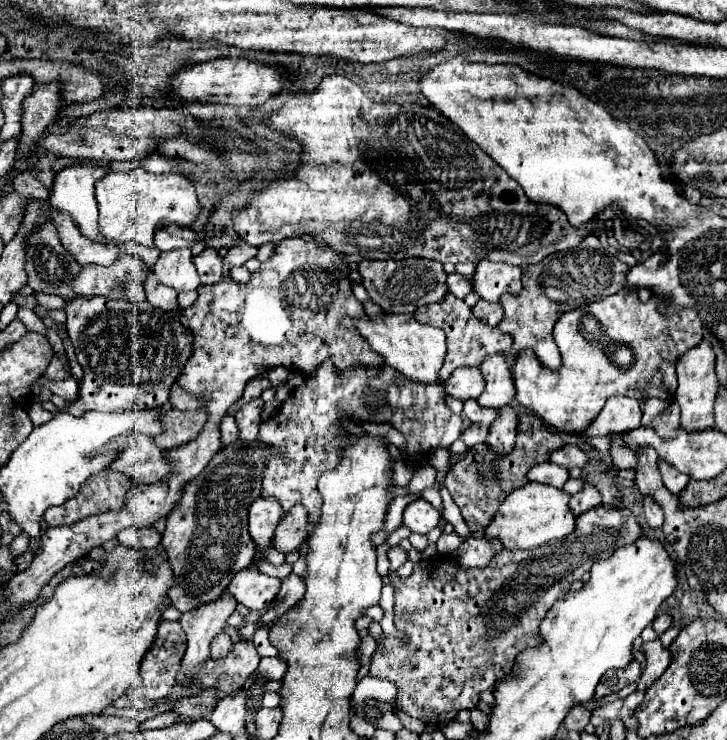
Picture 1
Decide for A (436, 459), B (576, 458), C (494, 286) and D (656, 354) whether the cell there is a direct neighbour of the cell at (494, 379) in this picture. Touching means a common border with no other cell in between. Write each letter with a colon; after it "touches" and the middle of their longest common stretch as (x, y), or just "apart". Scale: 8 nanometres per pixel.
A: apart
B: apart
C: apart
D: touches (513, 380)

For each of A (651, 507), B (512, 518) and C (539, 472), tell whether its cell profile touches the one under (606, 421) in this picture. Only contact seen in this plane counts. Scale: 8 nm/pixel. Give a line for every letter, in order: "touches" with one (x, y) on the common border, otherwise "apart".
A: apart
B: apart
C: apart

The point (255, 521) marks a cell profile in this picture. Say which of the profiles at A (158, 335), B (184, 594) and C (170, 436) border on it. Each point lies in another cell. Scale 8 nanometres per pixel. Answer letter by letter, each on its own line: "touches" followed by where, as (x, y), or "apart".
A: apart
B: touches (247, 526)
C: apart

